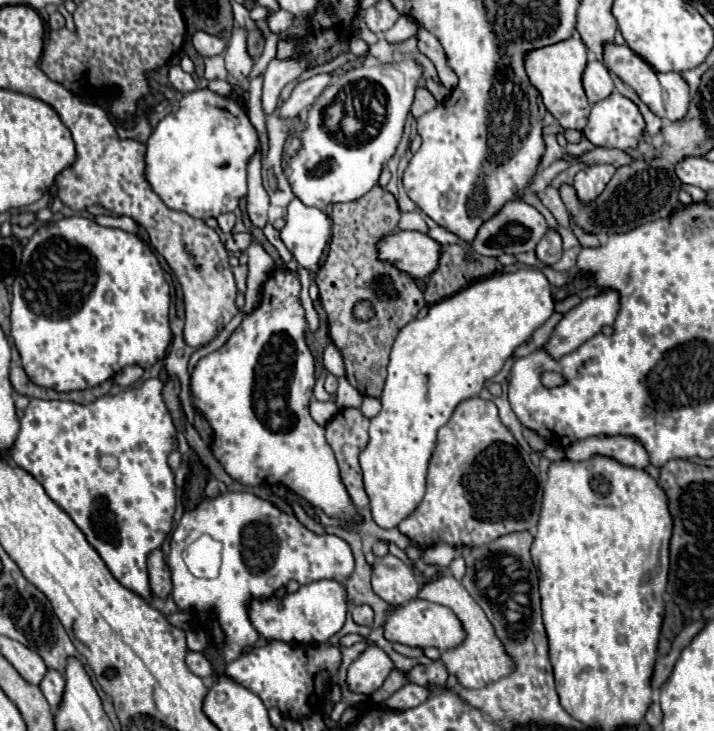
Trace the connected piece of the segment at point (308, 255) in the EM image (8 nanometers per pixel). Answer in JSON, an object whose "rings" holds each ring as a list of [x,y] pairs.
{"rings":[[[294,198],[290,204],[288,204],[288,212],[286,212],[286,226],[282,228],[280,232],[280,238],[282,242],[288,246],[292,258],[308,270],[310,274],[310,280],[312,280],[312,286],[310,286],[309,294],[313,301],[319,300],[318,288],[316,288],[316,274],[318,274],[318,262],[324,254],[324,246],[330,238],[330,218],[320,212],[318,208],[308,208],[304,206],[298,198]]]}

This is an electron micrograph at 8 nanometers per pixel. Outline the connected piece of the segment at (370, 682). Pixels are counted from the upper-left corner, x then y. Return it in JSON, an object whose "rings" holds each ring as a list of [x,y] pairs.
{"rings":[[[376,646],[364,650],[348,668],[346,684],[350,692],[372,696],[392,670],[392,660],[388,654]]]}

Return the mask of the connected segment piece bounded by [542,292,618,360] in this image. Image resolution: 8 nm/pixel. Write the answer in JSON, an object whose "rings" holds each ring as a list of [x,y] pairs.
{"rings":[[[602,292],[596,298],[588,298],[586,302],[572,308],[568,314],[562,316],[556,330],[542,346],[542,350],[560,360],[562,356],[578,350],[584,342],[596,336],[602,326],[614,324],[618,314],[618,294],[616,292]]]}

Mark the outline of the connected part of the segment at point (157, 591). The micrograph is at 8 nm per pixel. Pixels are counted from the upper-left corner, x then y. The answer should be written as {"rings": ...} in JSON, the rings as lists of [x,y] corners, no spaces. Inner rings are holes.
{"rings":[[[154,550],[148,556],[148,578],[150,578],[152,596],[158,600],[164,600],[172,590],[172,582],[170,582],[170,570],[164,562],[162,550]]]}

